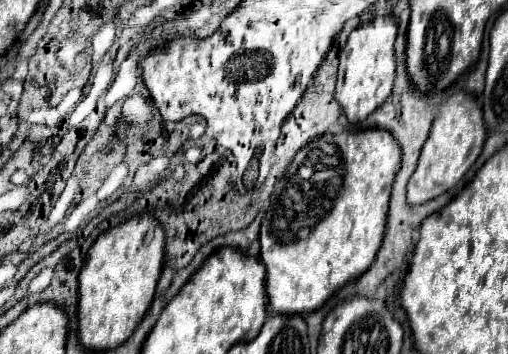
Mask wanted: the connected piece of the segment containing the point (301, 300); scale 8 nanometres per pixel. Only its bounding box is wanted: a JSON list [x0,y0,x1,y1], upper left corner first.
[260,130,402,314]

